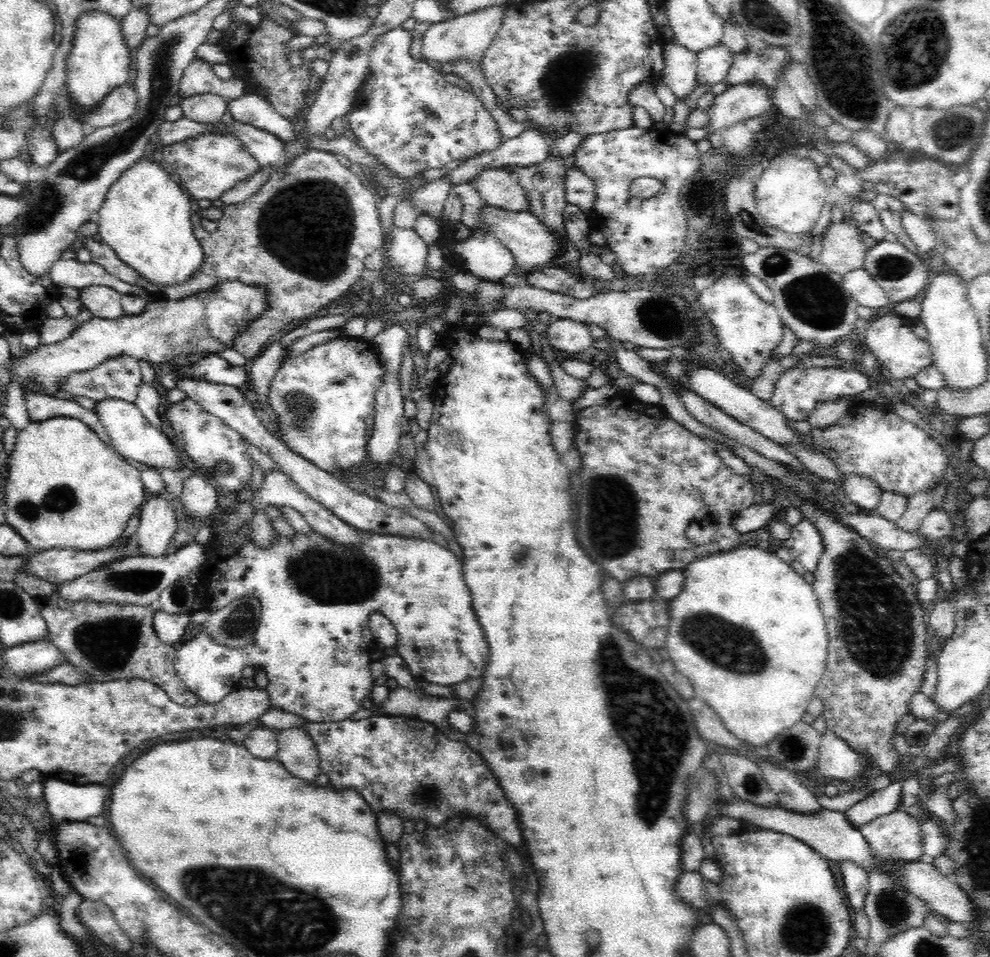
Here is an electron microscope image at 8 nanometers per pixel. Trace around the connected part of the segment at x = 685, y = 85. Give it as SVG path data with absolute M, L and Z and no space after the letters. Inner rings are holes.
M672 39L663 46L663 57L663 81L678 96L678 100L683 101L698 85L696 53Z

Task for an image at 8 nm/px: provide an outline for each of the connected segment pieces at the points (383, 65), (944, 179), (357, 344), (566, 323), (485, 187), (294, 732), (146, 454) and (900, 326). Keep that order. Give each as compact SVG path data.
M399 26L386 31L373 42L369 52L369 73L358 102L350 114L350 131L360 145L377 158L377 168L385 166L398 177L408 179L420 172L442 168L456 161L472 159L492 152L503 143L498 124L479 102L474 92L462 90L444 80L439 67L424 58L414 58L410 48L417 44L417 34Z
M886 159L882 163L868 166L866 170L860 170L862 181L873 184L878 193L886 193L896 197L906 205L906 210L921 217L933 219L954 220L960 214L959 190L952 181L954 172L946 168L938 159L928 160L910 159L894 160Z
M344 336L344 338L336 338L332 342L326 342L326 344L318 344L314 348L310 348L297 357L292 357L290 360L287 360L280 368L278 368L275 378L270 384L270 407L278 413L278 421L280 421L280 426L278 426L278 432L276 432L276 437L286 443L290 450L294 451L296 455L304 457L308 461L312 461L312 464L322 467L326 471L337 475L339 477L349 475L350 473L354 474L361 473L362 471L370 470L368 467L367 454L366 454L366 442L368 438L368 432L370 429L371 417L375 412L375 394L378 388L382 386L383 379L383 368L380 359L378 358L377 353L375 352L374 342L368 342L364 340L363 337L352 337Z
M560 318L550 323L544 336L547 350L559 355L580 355L594 341L586 323L568 318Z
M487 169L475 175L473 187L484 204L516 212L529 210L526 191L512 172Z
M301 727L276 730L278 752L276 760L296 778L314 783L321 772L316 743Z
M120 398L100 399L96 402L94 409L101 425L110 436L110 442L115 451L119 452L125 459L136 460L136 462L141 462L154 469L176 470L184 468L185 458L175 446L173 439L152 426L136 403Z
M885 310L879 312L879 318L873 319L865 332L865 346L882 362L889 379L915 378L923 368L933 364L929 342L927 339L918 338L911 325L912 321L909 319Z

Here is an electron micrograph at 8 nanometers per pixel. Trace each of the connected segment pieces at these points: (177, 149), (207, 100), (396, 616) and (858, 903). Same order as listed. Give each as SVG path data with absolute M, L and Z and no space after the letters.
M204 132L202 136L190 141L166 145L158 152L159 161L169 169L182 188L190 195L197 206L208 204L228 192L237 182L256 174L261 169L246 145L238 138L213 132Z
M202 94L180 98L184 117L204 125L216 124L227 117L229 103L218 94Z
M210 520L207 524L211 527L210 539L206 545L206 564L203 565L202 573L204 576L200 581L200 587L205 588L205 608L212 611L222 610L235 599L242 599L245 596L252 596L261 602L261 617L257 626L252 644L246 648L233 649L230 646L223 646L214 642L205 632L200 631L196 627L192 634L177 646L175 654L175 669L178 671L178 677L185 685L204 702L220 702L224 700L230 692L237 690L238 680L240 680L241 672L246 664L252 664L256 668L264 667L268 683L267 691L270 694L272 707L283 712L296 714L304 717L305 720L315 723L338 722L362 714L362 700L370 696L373 688L374 678L371 675L371 653L377 648L375 639L370 629L370 616L374 612L382 612L398 632L398 645L396 646L398 655L404 659L404 664L408 667L408 671L418 681L432 682L434 684L454 685L460 682L466 682L470 678L480 678L484 674L484 670L490 664L490 648L484 633L484 627L478 621L477 612L473 608L472 592L468 587L463 575L462 561L448 547L442 547L440 544L432 540L418 540L409 536L400 536L394 534L380 534L371 531L362 531L362 542L354 544L354 546L340 546L334 544L331 540L324 538L320 533L315 532L310 535L303 535L296 531L295 538L292 542L288 541L284 536L278 536L278 542L272 544L270 548L262 548L256 546L249 536L249 524L244 528L236 530L236 532L227 532L223 526L225 520L215 522Z
M852 861L840 862L840 874L843 876L846 901L852 912L860 912L864 908L864 900L868 892L868 870Z

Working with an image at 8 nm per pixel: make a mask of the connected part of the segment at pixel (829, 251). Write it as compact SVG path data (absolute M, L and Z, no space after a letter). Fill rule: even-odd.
M844 217L840 222L829 224L828 232L822 239L822 251L818 260L825 264L832 272L844 275L852 270L863 268L865 254L870 248L870 241L866 234L860 231L855 219Z

